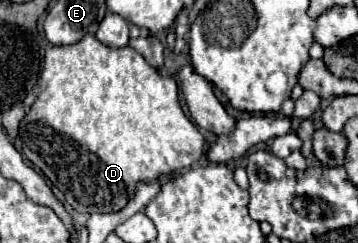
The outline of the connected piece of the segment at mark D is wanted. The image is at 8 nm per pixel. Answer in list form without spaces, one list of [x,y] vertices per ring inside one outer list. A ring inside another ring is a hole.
[[[85,35],[81,41],[73,43],[73,45],[49,45],[45,51],[45,63],[43,63],[43,71],[41,71],[41,93],[35,99],[31,111],[23,117],[21,125],[19,125],[19,137],[23,139],[23,155],[43,171],[43,175],[65,195],[65,207],[77,213],[113,213],[119,211],[127,205],[129,197],[135,191],[135,185],[139,181],[153,181],[159,175],[167,175],[171,171],[177,169],[187,169],[191,167],[195,161],[199,161],[205,153],[205,139],[203,135],[197,131],[197,127],[187,119],[187,115],[183,113],[181,105],[179,105],[179,91],[177,91],[177,83],[171,77],[163,77],[159,71],[155,71],[135,49],[131,47],[121,47],[121,49],[111,49],[103,43],[99,43],[95,39],[95,35]],[[57,133],[59,135],[67,135],[71,137],[75,143],[57,143]]]

